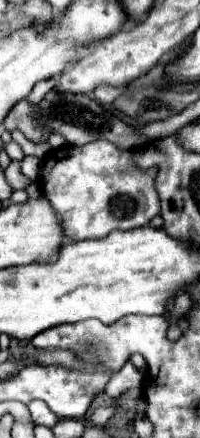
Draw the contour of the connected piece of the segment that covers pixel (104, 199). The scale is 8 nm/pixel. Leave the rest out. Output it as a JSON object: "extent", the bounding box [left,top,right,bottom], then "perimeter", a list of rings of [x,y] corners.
{"extent":[42,140,160,242],"perimeter":[[[96,140],[96,142],[90,142],[90,144],[84,144],[84,146],[62,146],[58,150],[52,150],[50,154],[44,156],[44,166],[42,166],[42,194],[52,202],[52,206],[56,208],[62,224],[64,224],[64,234],[66,238],[70,238],[72,242],[78,242],[78,240],[90,240],[90,238],[106,238],[110,232],[114,230],[134,230],[134,228],[140,228],[140,226],[148,226],[150,220],[154,216],[160,214],[160,200],[158,200],[158,194],[154,192],[154,172],[148,170],[148,172],[140,172],[134,168],[132,164],[132,152],[126,152],[126,150],[120,150],[116,148],[114,144],[106,142],[106,140]]]}

